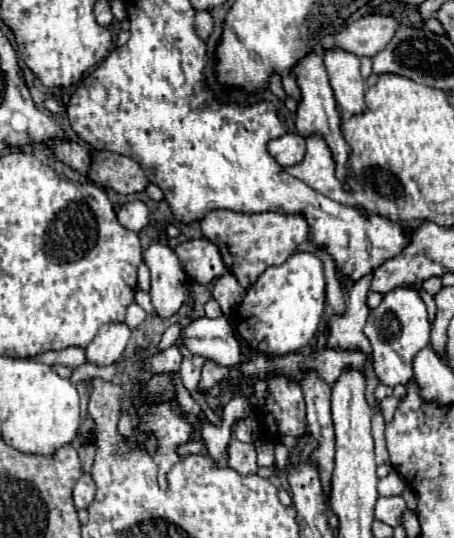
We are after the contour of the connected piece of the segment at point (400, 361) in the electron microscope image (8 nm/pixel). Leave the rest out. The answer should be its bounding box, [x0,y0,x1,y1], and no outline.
[364,287,430,387]

